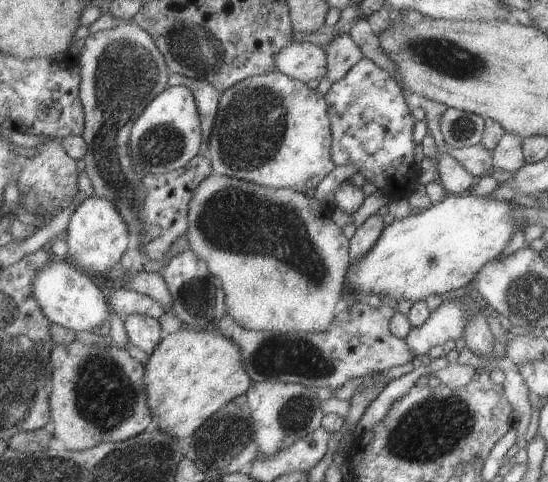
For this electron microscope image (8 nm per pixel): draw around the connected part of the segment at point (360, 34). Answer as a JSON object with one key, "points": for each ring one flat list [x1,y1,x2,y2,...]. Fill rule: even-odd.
{"points":[[366,16,356,19,348,34,359,46,364,59,371,60,378,68,384,69,399,84,399,79,395,78,395,66,386,58,382,50,380,50,377,36,372,32]]}

